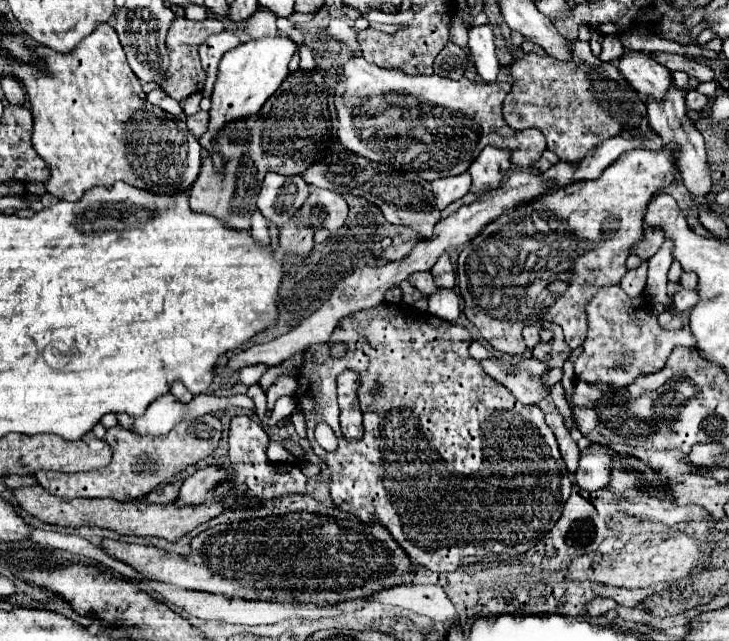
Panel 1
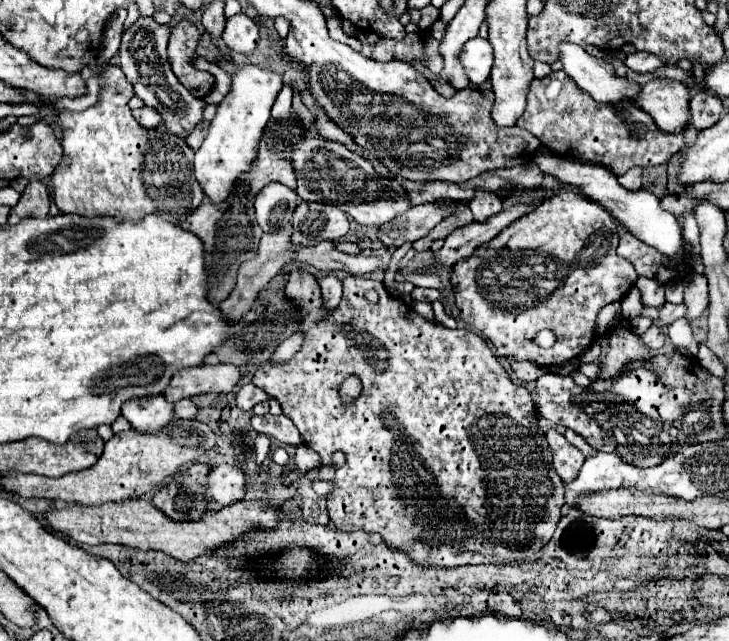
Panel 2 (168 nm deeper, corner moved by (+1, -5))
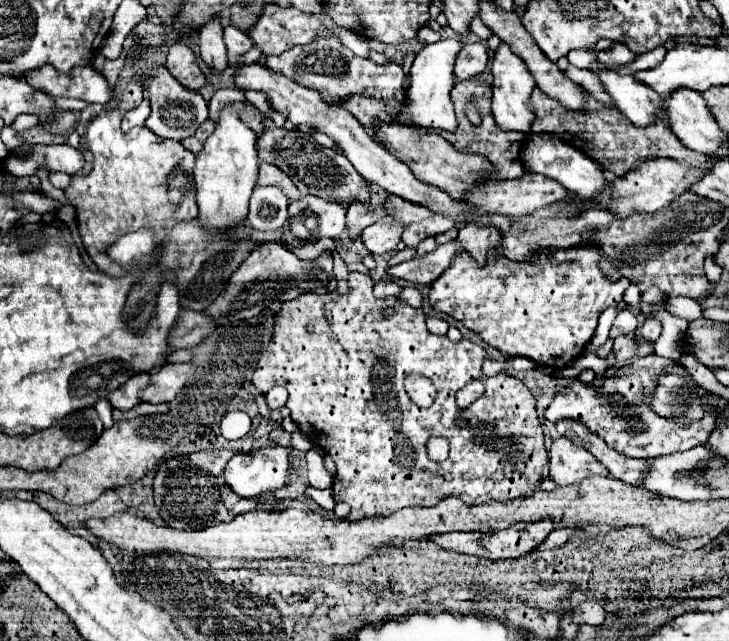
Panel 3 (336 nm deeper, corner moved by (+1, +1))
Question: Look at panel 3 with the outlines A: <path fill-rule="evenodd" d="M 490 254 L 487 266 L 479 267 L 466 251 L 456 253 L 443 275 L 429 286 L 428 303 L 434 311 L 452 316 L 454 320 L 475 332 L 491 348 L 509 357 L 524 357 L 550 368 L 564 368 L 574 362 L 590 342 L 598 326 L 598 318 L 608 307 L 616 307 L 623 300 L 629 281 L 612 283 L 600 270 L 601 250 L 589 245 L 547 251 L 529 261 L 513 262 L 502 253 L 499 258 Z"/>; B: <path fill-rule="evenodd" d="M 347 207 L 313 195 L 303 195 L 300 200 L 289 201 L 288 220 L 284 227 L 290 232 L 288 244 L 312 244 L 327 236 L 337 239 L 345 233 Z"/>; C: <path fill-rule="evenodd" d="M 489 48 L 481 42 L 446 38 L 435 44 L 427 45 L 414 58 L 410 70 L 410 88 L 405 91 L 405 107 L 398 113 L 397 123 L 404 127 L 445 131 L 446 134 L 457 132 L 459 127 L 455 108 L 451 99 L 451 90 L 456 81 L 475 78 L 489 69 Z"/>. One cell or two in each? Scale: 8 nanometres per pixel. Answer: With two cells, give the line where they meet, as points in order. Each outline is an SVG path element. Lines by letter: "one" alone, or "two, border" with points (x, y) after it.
A: one
B: one
C: two, border (463, 40), (462, 46), (455, 55), (452, 68), (454, 77), (457, 80)

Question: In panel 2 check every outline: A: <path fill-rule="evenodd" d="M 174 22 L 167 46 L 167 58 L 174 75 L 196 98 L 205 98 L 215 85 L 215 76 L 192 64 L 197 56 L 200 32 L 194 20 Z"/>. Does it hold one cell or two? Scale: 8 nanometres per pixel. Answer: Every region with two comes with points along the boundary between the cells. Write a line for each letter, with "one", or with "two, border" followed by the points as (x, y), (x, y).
A: one

